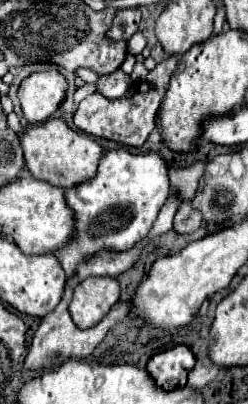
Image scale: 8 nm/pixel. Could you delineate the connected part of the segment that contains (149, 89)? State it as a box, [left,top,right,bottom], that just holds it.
[74,81,162,147]

